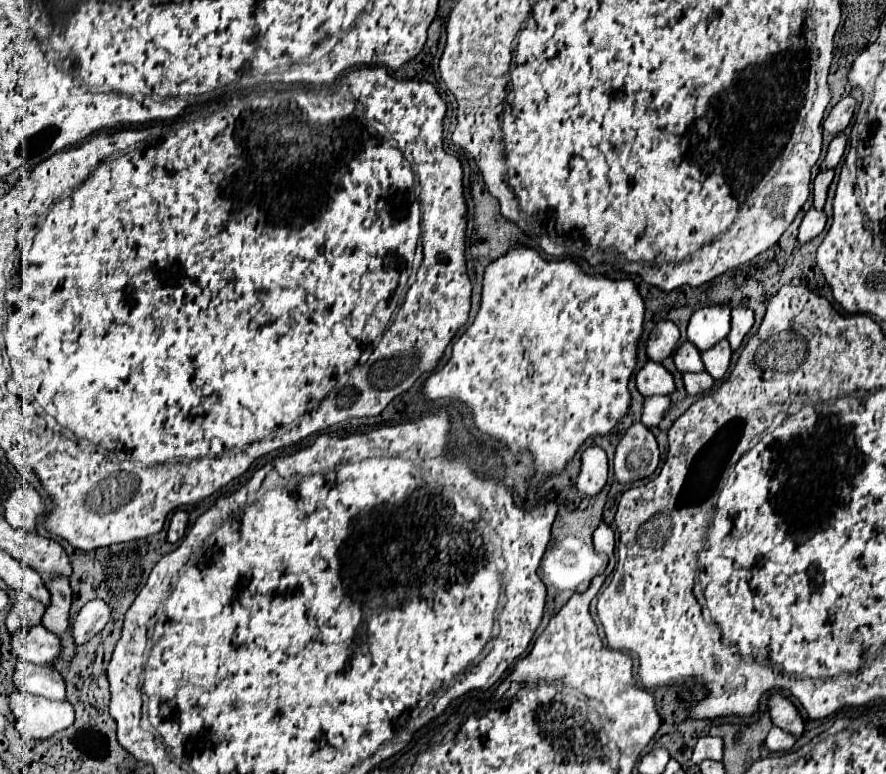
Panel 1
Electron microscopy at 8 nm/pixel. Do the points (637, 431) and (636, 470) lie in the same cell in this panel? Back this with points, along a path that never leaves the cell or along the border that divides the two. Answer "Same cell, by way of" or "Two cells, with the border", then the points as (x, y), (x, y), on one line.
Same cell, by way of (641, 439)

